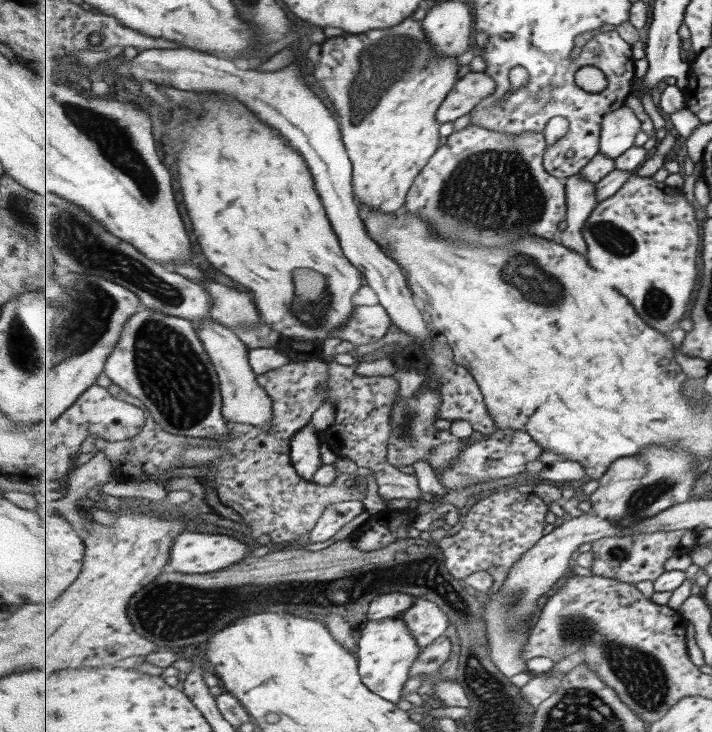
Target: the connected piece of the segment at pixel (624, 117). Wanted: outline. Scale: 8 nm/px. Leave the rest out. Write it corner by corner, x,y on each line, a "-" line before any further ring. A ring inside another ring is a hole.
627,105
603,117
600,152
616,159
635,146
637,135
642,131
640,116

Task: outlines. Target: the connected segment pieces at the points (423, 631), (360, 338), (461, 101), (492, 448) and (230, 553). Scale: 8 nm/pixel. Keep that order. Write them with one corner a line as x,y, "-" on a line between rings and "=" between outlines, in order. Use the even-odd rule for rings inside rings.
418,597
415,604
399,618
407,623
423,649
442,637
451,623
450,617
438,604
424,597
=
359,306
351,315
351,319
339,327
332,336
352,342
357,347
362,344
379,342
391,329
392,319
385,307
=
468,72
460,78
446,102
439,107
438,119
442,124
455,122
471,113
480,102
496,94
497,81
487,72
=
515,431
511,438
493,436
484,441
472,442
466,450
458,456
451,468
439,473
442,483
449,490
459,490
471,484
491,482
499,478
509,478
519,472
527,471
528,463
539,460
544,448
529,433
=
186,532
173,543
170,566
179,573
219,572
250,557
251,550
230,535

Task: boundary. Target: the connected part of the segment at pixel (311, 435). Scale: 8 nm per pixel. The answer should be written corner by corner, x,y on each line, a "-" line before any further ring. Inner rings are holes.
309,424
293,437
291,458
295,470
308,481
312,481
316,472
324,465
321,456
321,434

